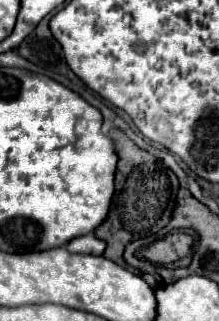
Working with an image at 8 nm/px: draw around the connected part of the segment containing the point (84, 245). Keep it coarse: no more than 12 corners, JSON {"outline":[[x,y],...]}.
{"outline":[[95,234],[73,238],[65,246],[69,252],[103,254],[105,242]]}

